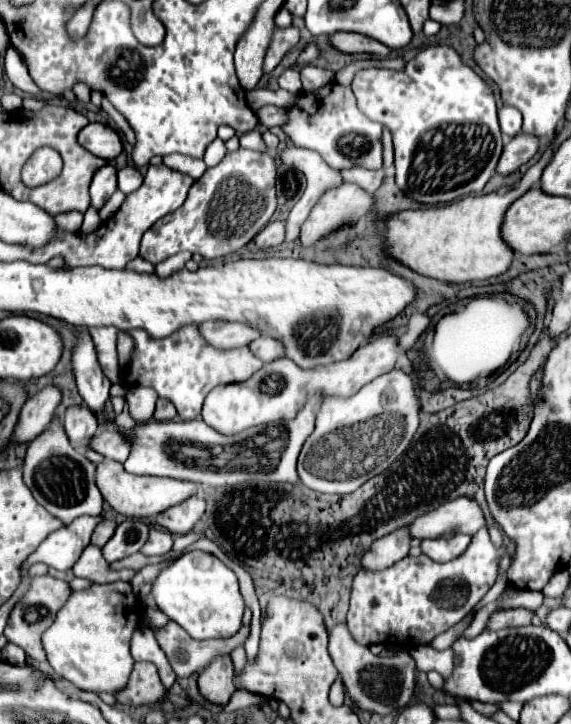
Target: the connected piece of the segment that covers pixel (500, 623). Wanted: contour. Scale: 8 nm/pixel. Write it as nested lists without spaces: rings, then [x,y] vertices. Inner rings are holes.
[[[505,609],[499,613],[493,613],[487,627],[489,629],[507,629],[507,627],[525,627],[531,625],[535,613],[529,609]]]

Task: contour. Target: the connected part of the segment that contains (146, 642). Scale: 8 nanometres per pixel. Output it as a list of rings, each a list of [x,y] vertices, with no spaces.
[[[149,627],[135,629],[135,633],[131,637],[131,655],[133,655],[135,661],[151,661],[151,663],[155,663],[157,669],[159,669],[159,677],[161,677],[165,689],[169,689],[175,683],[177,675],[173,673],[165,653],[157,645],[157,641],[153,637],[153,631]]]

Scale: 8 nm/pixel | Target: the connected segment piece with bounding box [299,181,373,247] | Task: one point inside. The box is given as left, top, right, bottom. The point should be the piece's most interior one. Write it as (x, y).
(347, 200)

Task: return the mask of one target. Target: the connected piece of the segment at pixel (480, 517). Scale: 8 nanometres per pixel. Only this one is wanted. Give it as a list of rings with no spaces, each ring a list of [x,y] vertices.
[[[457,497],[439,505],[437,509],[421,515],[413,525],[411,533],[419,539],[445,537],[453,533],[477,533],[487,525],[485,513],[473,497]]]

